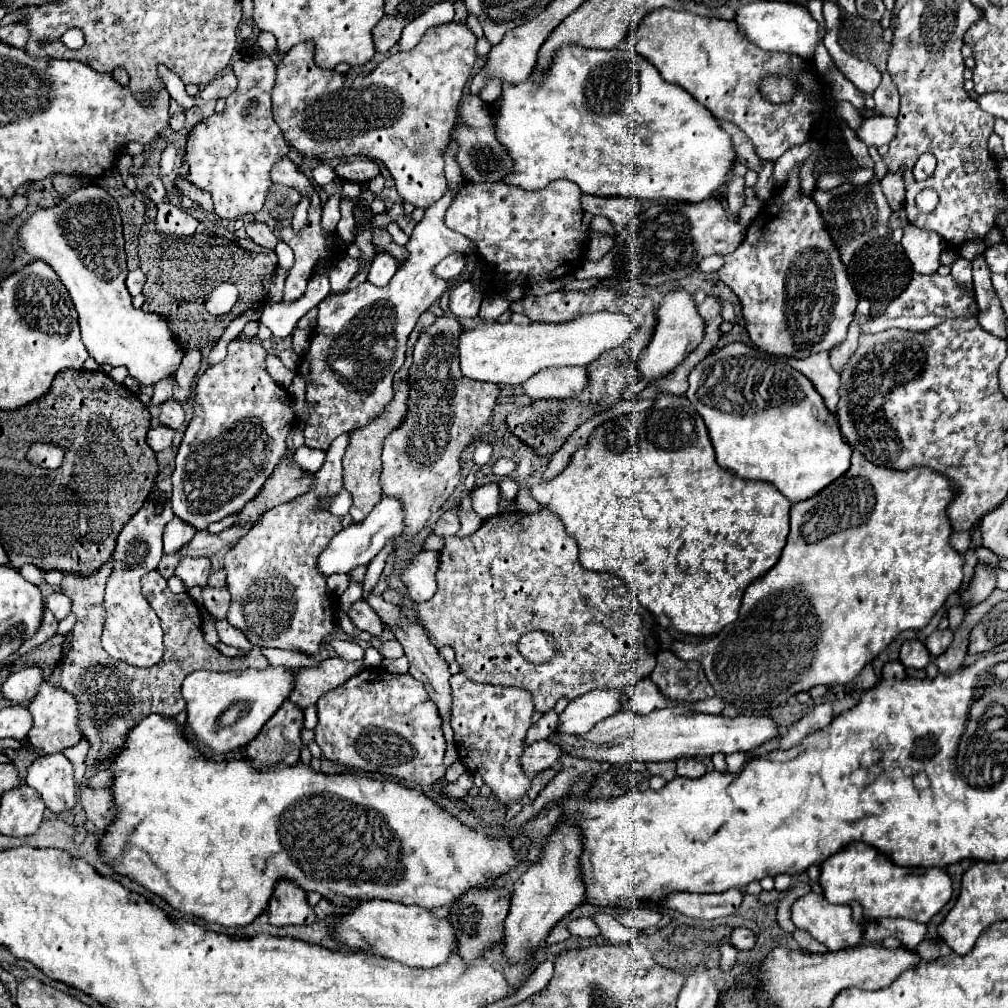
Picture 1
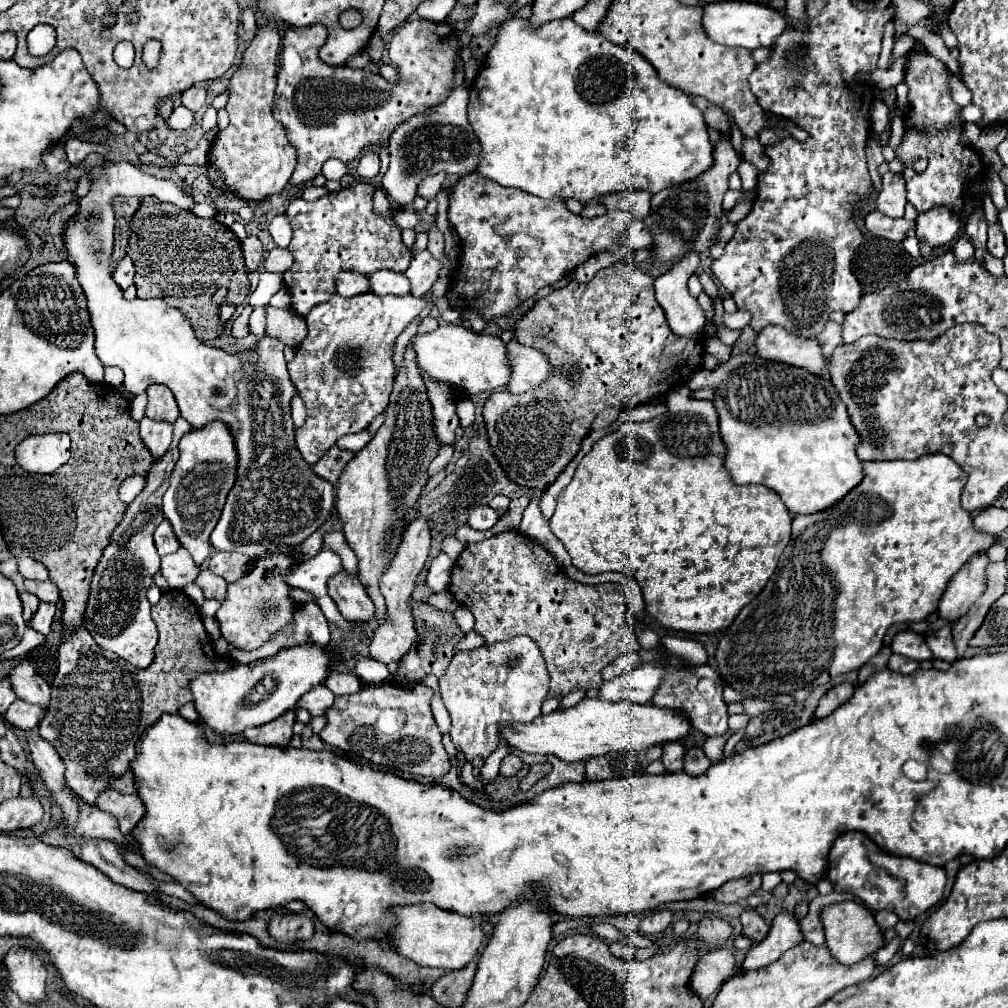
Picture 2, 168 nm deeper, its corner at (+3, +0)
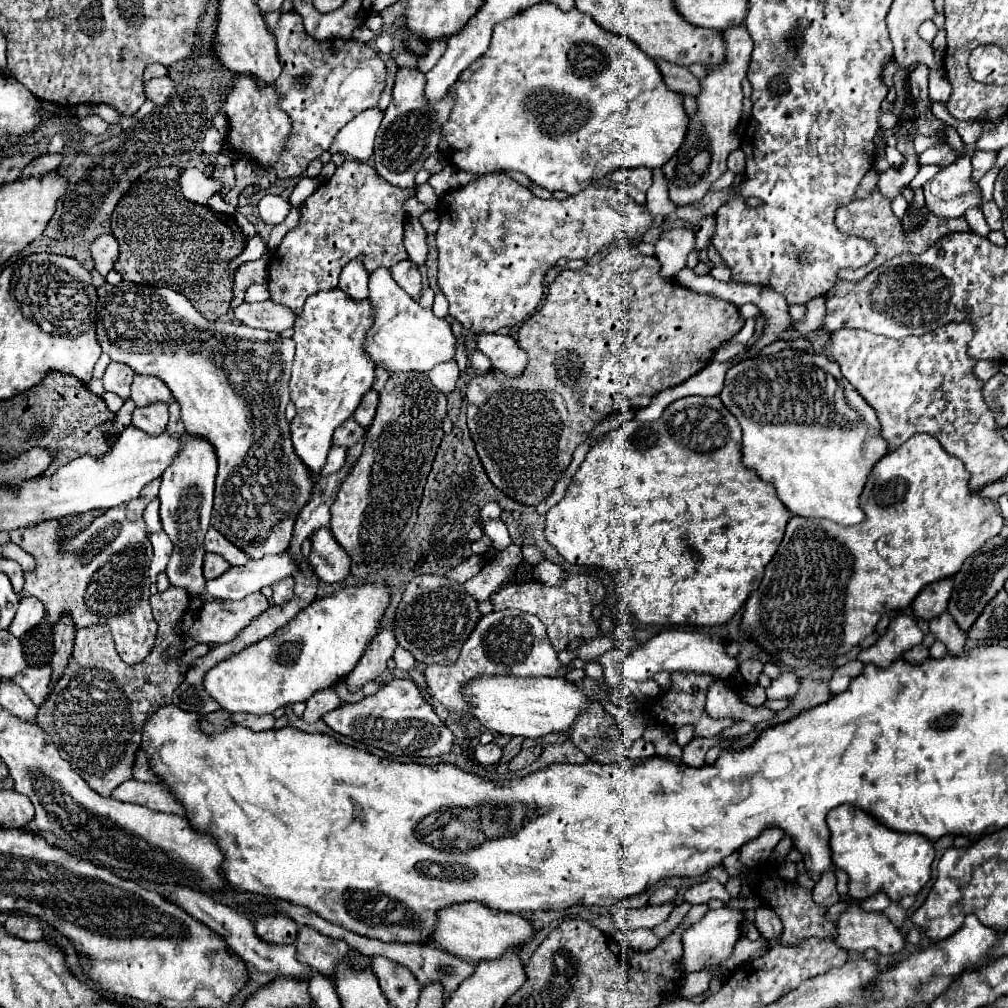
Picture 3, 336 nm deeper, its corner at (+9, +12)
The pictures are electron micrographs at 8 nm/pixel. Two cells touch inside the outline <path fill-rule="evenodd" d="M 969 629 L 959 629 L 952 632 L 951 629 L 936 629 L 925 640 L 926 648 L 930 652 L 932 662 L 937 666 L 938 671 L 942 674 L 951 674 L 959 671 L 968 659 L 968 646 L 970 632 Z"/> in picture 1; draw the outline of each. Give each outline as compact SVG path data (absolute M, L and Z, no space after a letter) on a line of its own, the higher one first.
M949 628L942 631L936 629L927 638L925 640L926 648L928 648L932 658L937 658L950 647L953 640L953 632Z
M972 628L969 629L959 629L953 632L953 640L946 650L937 658L932 658L932 662L937 666L938 671L942 674L951 674L959 671L961 666L963 666L966 661L964 657L968 659L968 646L970 632Z

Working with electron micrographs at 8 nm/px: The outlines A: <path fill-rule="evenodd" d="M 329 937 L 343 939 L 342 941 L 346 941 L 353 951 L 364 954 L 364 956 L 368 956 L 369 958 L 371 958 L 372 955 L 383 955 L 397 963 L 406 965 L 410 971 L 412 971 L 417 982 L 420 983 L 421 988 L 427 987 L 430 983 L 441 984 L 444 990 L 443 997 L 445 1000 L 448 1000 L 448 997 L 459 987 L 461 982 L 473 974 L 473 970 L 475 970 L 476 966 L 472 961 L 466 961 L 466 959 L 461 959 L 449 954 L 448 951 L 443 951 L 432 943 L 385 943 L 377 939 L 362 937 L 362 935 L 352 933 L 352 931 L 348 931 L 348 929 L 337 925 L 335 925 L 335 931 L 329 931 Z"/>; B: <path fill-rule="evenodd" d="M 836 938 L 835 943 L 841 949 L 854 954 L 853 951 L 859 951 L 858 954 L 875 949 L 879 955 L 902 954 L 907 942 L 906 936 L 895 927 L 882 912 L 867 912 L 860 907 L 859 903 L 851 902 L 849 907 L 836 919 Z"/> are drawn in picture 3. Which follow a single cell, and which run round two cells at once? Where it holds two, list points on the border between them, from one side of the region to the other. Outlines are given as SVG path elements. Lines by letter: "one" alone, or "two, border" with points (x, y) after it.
A: one
B: one

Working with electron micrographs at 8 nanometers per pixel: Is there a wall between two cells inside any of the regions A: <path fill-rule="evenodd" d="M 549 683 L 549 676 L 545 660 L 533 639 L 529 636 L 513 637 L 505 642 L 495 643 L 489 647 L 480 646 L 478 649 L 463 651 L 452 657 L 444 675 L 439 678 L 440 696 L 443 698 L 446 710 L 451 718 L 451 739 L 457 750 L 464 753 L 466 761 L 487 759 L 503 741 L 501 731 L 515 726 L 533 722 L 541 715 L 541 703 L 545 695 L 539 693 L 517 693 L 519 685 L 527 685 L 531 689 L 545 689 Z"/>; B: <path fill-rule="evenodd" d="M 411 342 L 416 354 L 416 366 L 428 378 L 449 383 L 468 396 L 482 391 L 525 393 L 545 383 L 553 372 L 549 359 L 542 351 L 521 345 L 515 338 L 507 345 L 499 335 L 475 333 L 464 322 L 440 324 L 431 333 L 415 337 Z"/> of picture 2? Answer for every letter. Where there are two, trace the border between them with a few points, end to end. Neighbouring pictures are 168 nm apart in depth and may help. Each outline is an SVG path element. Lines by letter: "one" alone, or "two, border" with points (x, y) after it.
A: one
B: two, border (508, 345), (507, 354), (510, 359), (511, 370), (507, 383), (508, 389)

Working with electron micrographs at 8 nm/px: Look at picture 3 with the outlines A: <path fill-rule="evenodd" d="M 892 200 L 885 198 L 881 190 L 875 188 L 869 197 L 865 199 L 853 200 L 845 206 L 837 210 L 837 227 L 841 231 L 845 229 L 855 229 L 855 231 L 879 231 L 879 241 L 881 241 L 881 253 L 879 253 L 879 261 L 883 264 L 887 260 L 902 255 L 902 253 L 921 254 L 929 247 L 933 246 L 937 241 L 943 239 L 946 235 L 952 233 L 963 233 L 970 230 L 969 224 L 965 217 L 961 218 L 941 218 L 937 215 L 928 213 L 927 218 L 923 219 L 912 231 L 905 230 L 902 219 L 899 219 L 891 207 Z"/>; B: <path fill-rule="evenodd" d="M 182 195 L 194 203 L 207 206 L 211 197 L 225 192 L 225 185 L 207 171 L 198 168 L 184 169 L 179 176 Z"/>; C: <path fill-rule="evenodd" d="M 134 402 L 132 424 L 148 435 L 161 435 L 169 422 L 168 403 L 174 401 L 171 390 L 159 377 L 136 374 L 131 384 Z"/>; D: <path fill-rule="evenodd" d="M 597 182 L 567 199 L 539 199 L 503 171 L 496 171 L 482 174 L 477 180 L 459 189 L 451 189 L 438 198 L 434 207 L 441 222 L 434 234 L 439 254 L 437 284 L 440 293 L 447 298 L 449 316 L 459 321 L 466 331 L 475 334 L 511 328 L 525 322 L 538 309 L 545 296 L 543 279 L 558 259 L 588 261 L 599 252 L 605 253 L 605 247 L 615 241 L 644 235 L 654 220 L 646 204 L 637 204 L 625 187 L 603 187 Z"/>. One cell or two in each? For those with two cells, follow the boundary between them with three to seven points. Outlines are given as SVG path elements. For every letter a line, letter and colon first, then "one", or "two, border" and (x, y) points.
A: one
B: one
C: two, border (167, 403), (157, 401), (144, 406), (135, 406)
D: one

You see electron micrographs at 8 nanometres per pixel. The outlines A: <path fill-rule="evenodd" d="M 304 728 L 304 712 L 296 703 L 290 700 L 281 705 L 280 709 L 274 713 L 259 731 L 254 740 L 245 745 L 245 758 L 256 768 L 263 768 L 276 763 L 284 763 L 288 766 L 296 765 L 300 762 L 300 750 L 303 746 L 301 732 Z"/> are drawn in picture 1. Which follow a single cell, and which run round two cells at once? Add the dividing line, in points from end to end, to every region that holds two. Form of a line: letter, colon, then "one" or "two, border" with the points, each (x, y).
A: one

